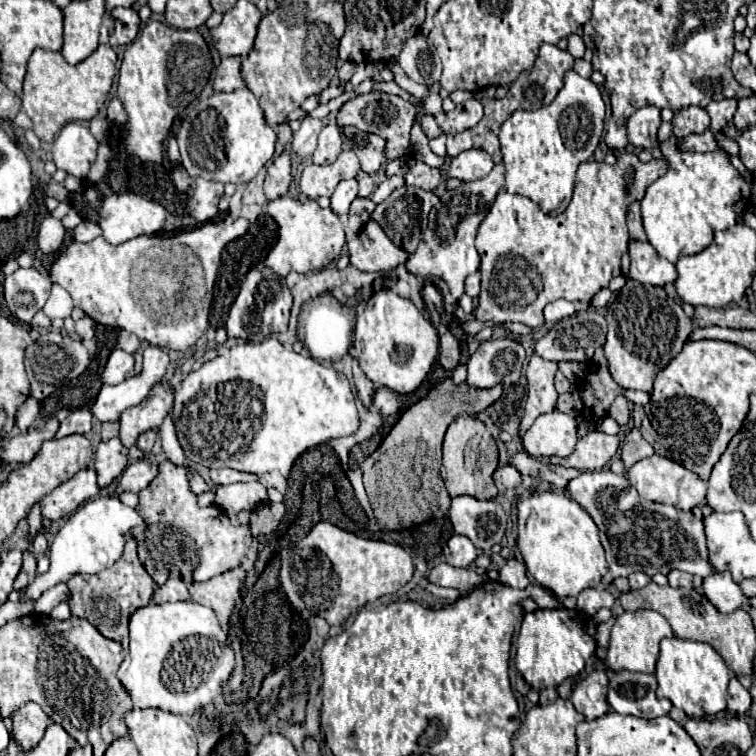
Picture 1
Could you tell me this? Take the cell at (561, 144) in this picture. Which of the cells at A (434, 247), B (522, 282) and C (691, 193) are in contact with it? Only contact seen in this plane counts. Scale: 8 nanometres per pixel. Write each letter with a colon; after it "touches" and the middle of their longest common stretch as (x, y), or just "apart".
A: touches (504, 174)
B: touches (538, 204)
C: apart

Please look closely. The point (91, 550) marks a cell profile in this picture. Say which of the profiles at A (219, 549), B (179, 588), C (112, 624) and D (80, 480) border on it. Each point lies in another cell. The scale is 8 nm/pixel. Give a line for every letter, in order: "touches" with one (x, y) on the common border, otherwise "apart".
A: touches (139, 515)
B: apart
C: touches (105, 568)
D: touches (83, 504)

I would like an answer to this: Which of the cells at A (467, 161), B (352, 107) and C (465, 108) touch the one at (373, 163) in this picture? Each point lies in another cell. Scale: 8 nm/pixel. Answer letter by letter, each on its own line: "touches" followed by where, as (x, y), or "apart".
A: apart
B: touches (370, 132)
C: apart

